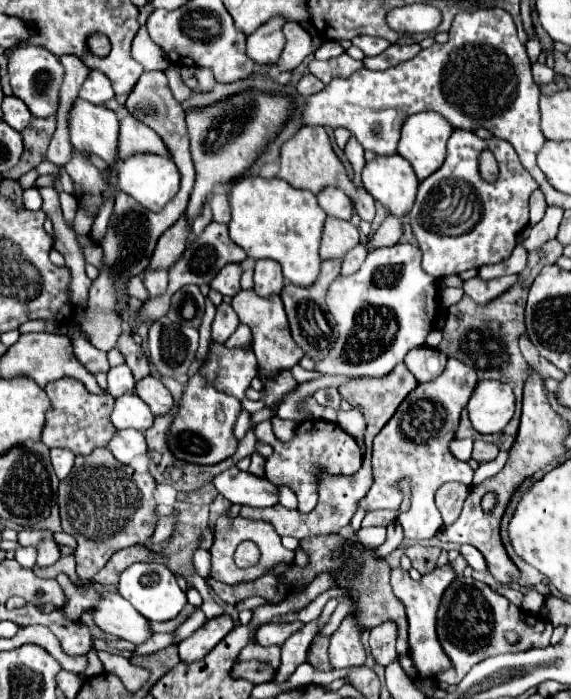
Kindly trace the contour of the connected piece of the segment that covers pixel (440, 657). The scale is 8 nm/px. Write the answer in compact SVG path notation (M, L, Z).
M446 564L444 568L438 568L426 576L422 576L420 582L414 582L410 574L402 568L392 570L392 590L394 596L404 604L406 618L408 618L408 634L410 634L410 654L416 662L416 668L424 678L434 678L440 670L448 668L448 656L440 650L440 642L436 642L436 606L440 604L440 594L448 588L448 584L456 578L452 568Z

